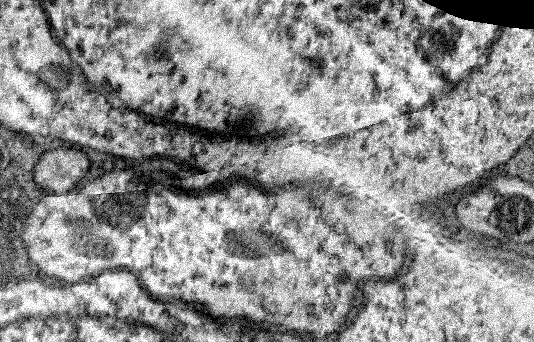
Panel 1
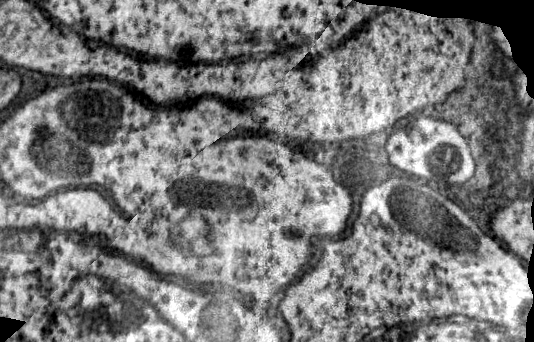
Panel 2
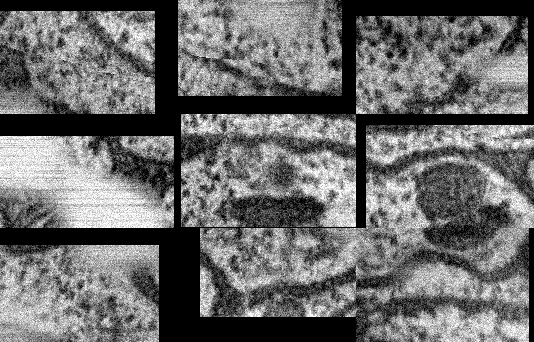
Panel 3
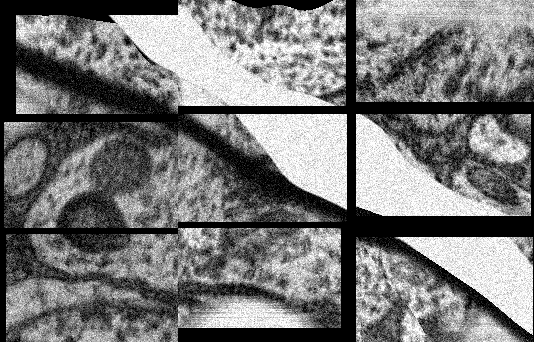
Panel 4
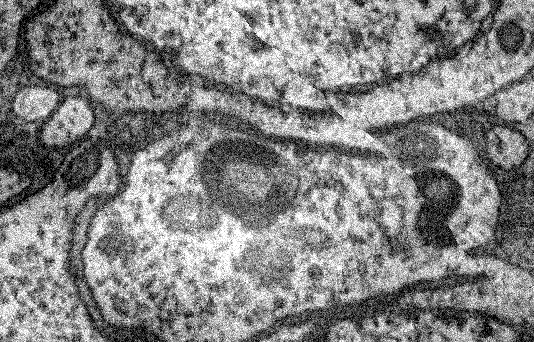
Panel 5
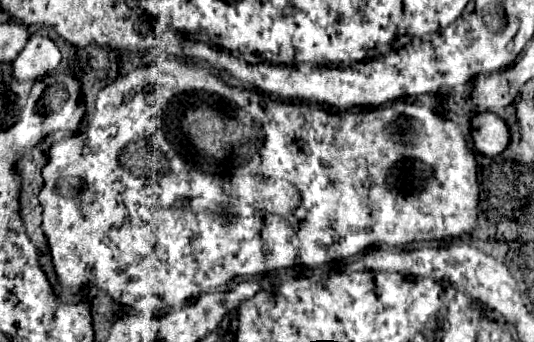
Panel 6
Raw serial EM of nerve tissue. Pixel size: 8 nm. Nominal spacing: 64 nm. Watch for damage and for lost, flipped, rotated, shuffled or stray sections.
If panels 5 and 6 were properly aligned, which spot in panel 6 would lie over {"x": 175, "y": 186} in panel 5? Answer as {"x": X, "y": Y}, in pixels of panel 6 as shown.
{"x": 136, "y": 133}

